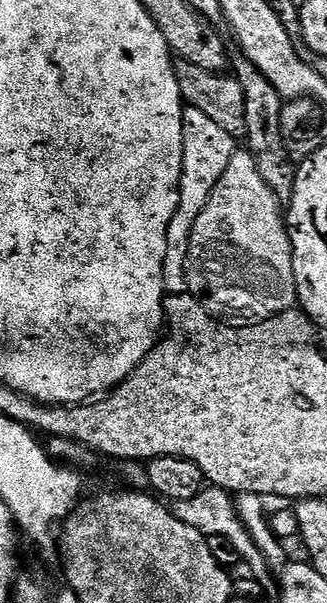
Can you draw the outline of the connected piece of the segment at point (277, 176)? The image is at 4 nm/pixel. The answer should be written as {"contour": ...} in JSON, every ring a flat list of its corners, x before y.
{"contour":[[236,57,233,62,233,76,241,84,241,92,245,92,245,112,247,113,247,137,245,149,253,156,257,164,257,172,261,172,261,180,269,184,271,191,277,196,280,204,290,203,295,187,296,163,291,161,285,148,285,136,281,136,281,112,285,99,261,76,248,58]]}

